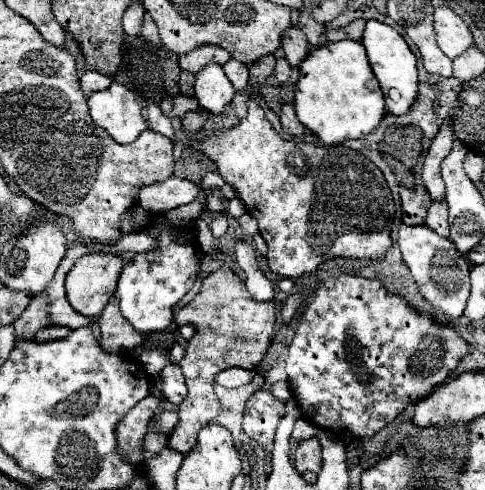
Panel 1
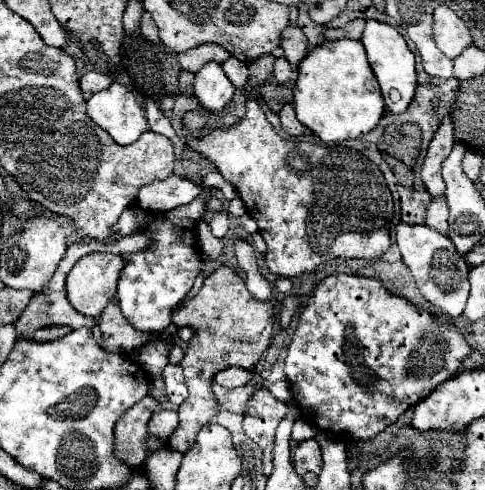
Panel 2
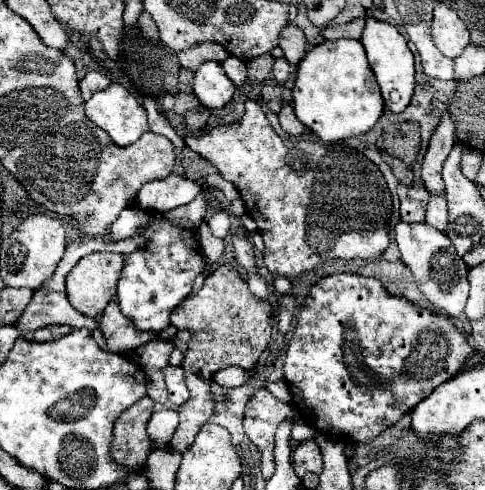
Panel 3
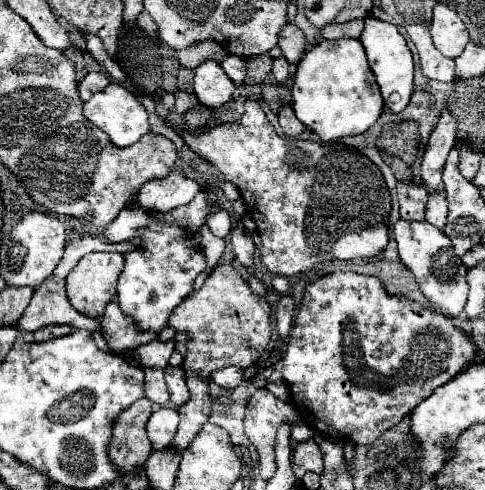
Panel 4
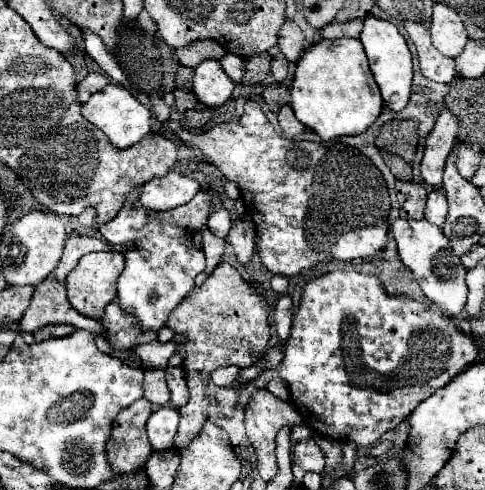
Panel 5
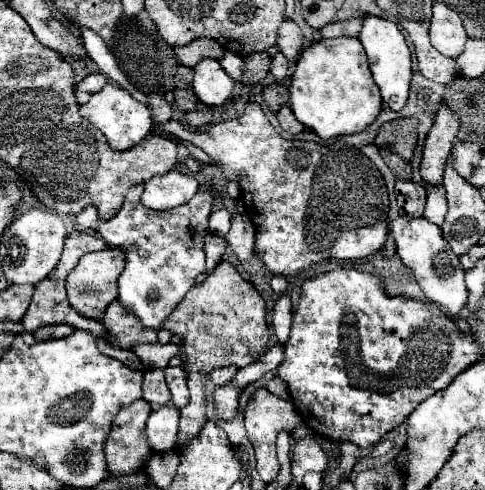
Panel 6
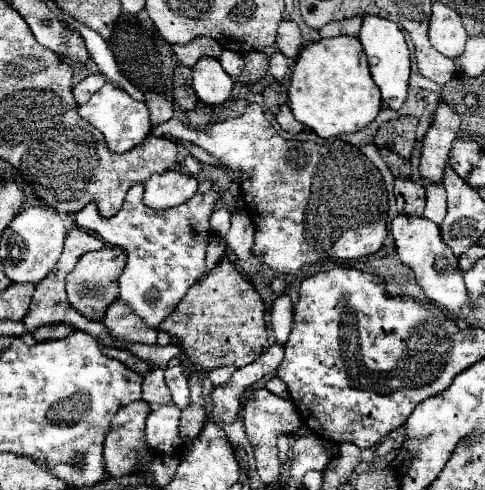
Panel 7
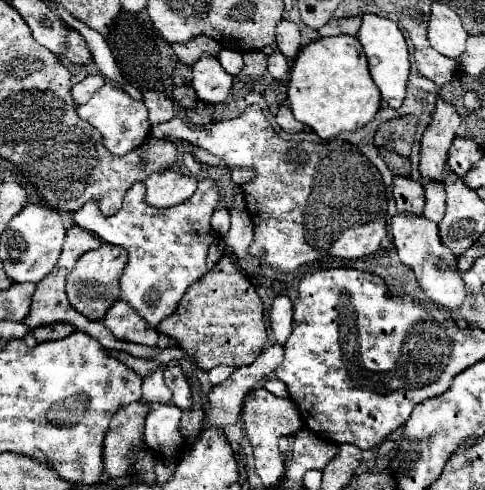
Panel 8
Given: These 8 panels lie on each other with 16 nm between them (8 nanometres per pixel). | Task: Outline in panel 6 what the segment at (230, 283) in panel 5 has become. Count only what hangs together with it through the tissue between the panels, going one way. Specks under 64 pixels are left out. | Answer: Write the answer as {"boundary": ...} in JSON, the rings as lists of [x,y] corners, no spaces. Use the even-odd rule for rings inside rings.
{"boundary":[[[220,262],[202,284],[188,290],[184,300],[162,324],[164,330],[182,338],[188,364],[188,386],[190,404],[180,410],[180,432],[178,446],[190,444],[190,440],[206,424],[206,400],[204,400],[204,378],[220,366],[248,366],[260,358],[268,342],[266,304],[256,288],[240,276],[230,262]],[[216,300],[220,300],[216,304]],[[232,304],[232,306],[230,306]],[[234,314],[234,316],[230,316]]]}

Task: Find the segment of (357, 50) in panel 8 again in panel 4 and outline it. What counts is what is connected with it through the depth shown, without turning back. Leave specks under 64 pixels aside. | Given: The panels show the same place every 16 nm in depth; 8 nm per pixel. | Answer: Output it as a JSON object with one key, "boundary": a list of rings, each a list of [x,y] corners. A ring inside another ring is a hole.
{"boundary":[[[338,38],[322,40],[304,52],[296,66],[292,86],[292,110],[296,118],[320,136],[320,140],[340,140],[366,132],[382,114],[384,102],[378,84],[368,68],[360,40]]]}

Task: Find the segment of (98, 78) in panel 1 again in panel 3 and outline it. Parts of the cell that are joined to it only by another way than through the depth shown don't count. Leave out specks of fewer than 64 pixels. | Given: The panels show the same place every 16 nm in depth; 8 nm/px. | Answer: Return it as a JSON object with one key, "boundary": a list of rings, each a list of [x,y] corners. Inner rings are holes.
{"boundary":[[[88,72],[82,80],[80,80],[80,94],[82,94],[82,100],[88,100],[94,92],[106,88],[110,84],[110,76],[104,74],[104,72]]]}

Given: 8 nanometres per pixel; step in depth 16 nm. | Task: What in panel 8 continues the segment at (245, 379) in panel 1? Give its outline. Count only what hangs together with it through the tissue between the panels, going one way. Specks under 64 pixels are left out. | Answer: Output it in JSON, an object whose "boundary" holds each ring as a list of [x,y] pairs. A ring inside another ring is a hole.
{"boundary":[[[218,366],[208,371],[208,378],[214,386],[216,384],[222,384],[230,374],[232,374],[234,368],[228,368],[228,366]]]}

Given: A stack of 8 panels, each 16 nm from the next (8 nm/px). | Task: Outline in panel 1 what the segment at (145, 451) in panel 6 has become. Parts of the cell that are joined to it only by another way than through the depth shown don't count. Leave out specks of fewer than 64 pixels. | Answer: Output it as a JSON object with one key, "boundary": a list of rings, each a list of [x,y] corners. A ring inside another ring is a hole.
{"boundary":[[[146,396],[140,400],[116,426],[116,438],[118,438],[118,454],[124,456],[130,464],[140,464],[144,460],[142,446],[144,436],[150,418],[158,412],[162,402],[154,396]]]}

